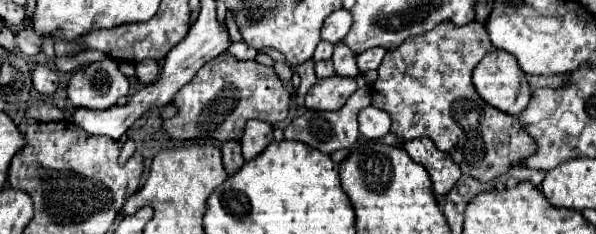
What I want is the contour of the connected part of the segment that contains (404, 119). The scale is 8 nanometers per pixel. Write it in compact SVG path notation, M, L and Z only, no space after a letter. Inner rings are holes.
M472 21L464 27L442 23L440 27L436 27L436 31L428 31L428 35L414 35L412 39L406 39L396 51L388 51L378 67L378 79L372 87L372 107L378 107L390 115L390 133L394 133L400 143L414 137L428 137L440 151L452 155L462 173L482 183L504 175L510 167L524 163L530 155L536 153L536 141L524 131L520 119L488 105L472 85L474 67L492 49L494 45L482 23Z

